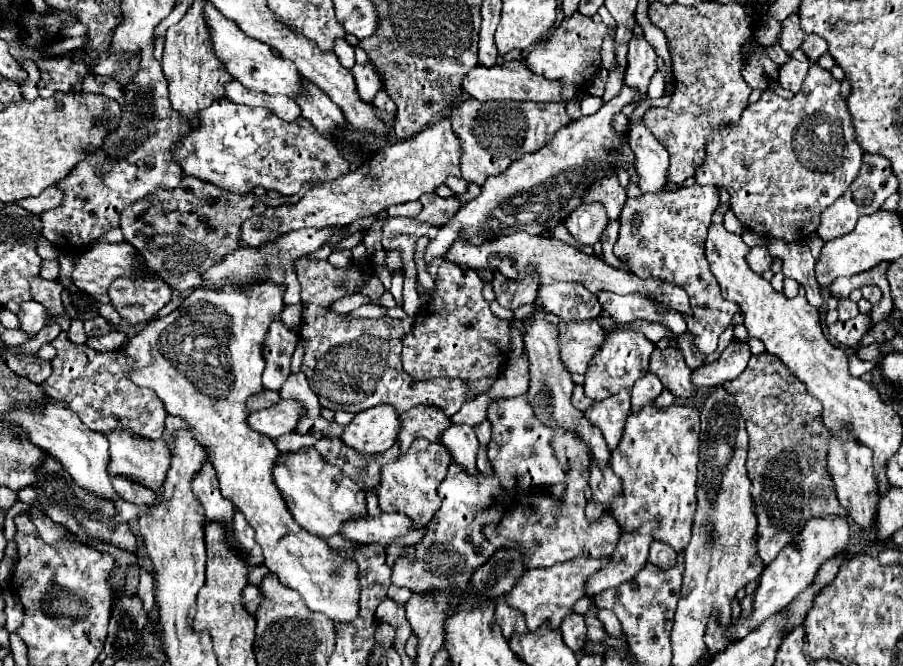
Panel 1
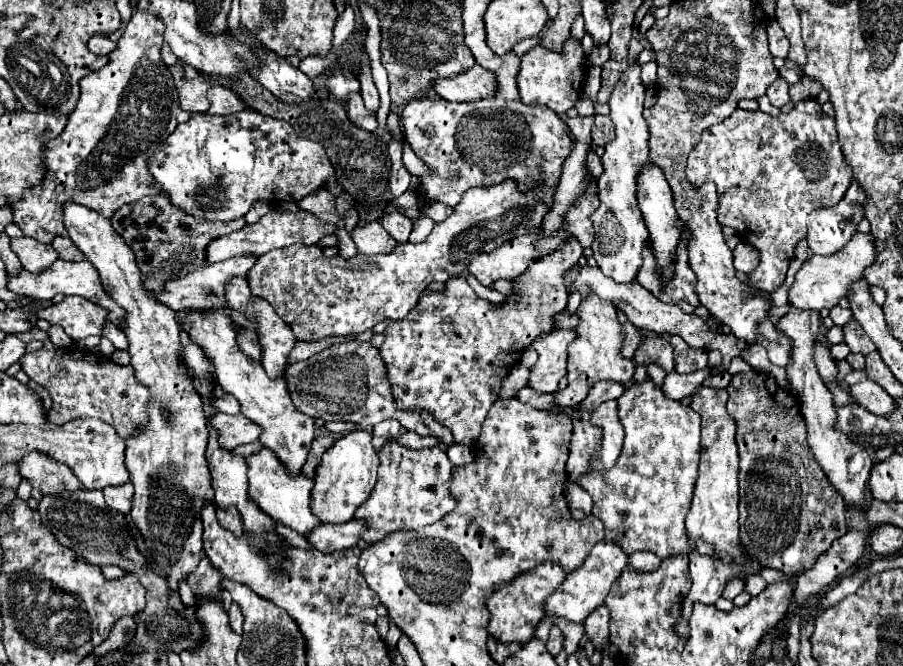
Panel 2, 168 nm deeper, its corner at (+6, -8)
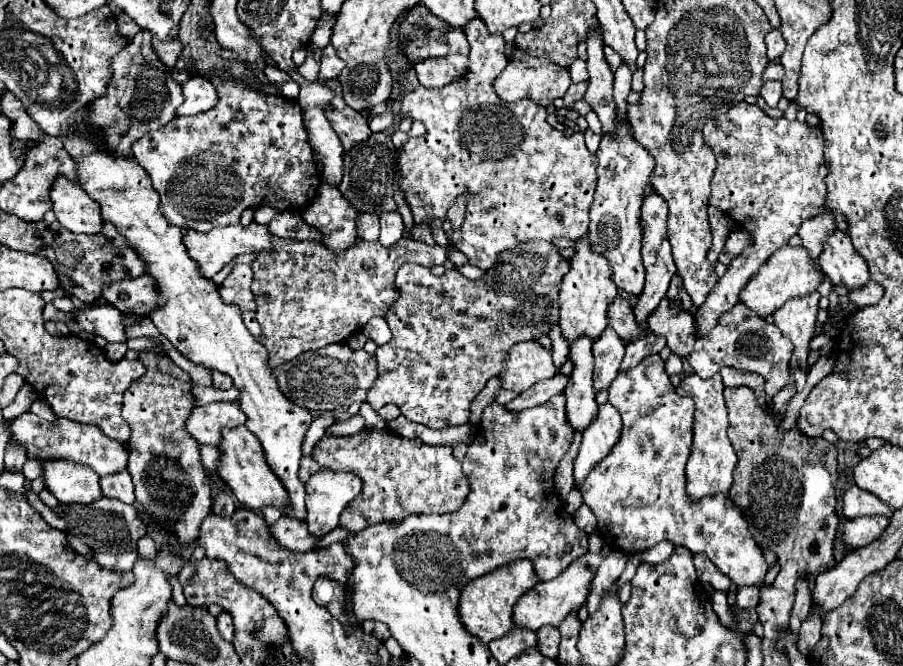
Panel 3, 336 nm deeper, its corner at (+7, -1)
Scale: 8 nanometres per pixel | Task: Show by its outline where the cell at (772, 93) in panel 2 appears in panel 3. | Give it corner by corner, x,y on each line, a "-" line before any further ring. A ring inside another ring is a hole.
765,81
763,89
761,89
761,97
765,99
765,103
769,107
777,107
779,99
783,97
783,85
781,85
781,81

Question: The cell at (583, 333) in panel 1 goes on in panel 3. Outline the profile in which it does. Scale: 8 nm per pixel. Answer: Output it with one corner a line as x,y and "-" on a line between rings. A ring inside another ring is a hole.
537,341
521,342
514,345
501,371
503,389
513,389
517,393
527,391
533,383
553,379
557,373
549,349

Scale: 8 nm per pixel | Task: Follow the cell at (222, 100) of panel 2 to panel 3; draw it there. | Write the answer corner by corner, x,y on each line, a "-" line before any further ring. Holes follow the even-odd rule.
191,77
183,83
183,97
185,103
177,109
177,115
195,115
217,105
217,91
205,77

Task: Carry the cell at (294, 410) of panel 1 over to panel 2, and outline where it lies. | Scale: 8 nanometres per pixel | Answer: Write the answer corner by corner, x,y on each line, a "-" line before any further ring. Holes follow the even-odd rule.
218,412
210,418
210,426
218,432
218,442
222,448
226,450
234,450
240,444
248,444
258,440
258,426
254,426
254,422
246,420
242,414
224,414

